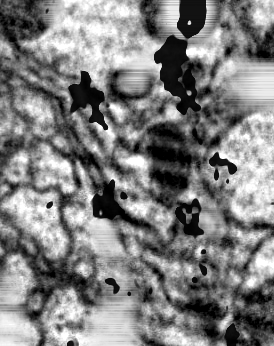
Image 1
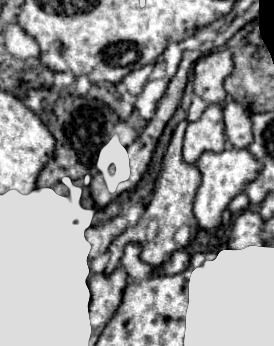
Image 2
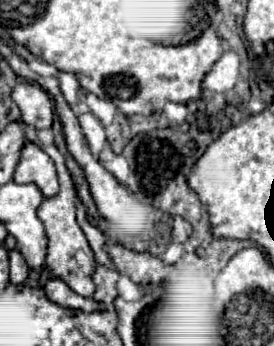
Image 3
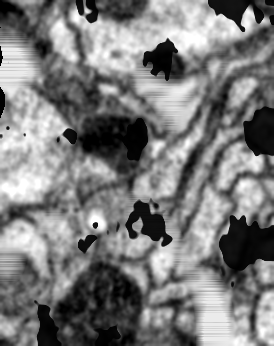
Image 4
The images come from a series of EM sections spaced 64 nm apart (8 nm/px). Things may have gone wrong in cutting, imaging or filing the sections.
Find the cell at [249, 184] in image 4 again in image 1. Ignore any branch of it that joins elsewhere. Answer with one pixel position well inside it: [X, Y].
[37, 214]

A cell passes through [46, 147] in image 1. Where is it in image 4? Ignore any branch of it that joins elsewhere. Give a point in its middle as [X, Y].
[240, 157]

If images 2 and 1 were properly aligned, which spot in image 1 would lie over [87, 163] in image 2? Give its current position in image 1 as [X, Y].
[175, 189]

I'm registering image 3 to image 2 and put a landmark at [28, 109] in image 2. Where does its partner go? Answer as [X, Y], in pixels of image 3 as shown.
[209, 143]

